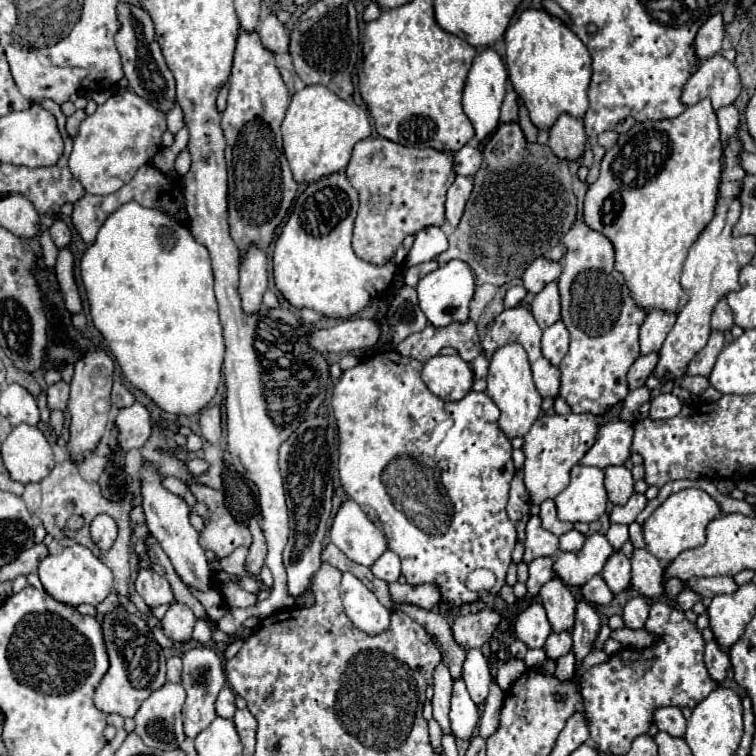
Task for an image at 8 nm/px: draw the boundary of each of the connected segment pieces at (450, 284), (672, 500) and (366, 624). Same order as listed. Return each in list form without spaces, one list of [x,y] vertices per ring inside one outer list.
[[[450,260],[448,264],[440,266],[438,270],[426,274],[418,282],[416,290],[418,290],[420,308],[432,326],[448,326],[452,322],[468,322],[468,312],[470,312],[468,306],[474,296],[474,278],[472,278],[472,270],[466,262]]]
[[[686,488],[676,494],[670,494],[662,506],[654,510],[654,514],[642,524],[646,550],[656,556],[660,562],[672,562],[680,552],[698,548],[706,540],[706,526],[710,520],[720,516],[720,506],[712,496],[708,496],[700,488]]]
[[[350,572],[342,574],[340,596],[346,616],[366,634],[380,634],[390,624],[390,610],[384,608],[378,598]]]

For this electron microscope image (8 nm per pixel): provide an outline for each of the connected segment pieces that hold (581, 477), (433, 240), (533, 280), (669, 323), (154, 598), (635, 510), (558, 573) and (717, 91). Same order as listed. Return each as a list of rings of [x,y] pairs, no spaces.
[[[576,464],[570,470],[570,484],[556,498],[556,512],[560,520],[568,522],[594,522],[606,512],[604,472]]]
[[[428,226],[424,230],[420,230],[414,238],[414,246],[412,246],[412,256],[408,252],[404,266],[416,266],[420,262],[428,262],[434,260],[438,254],[442,254],[448,248],[448,240],[446,234],[442,232],[442,228],[438,226]]]
[[[536,258],[524,272],[522,276],[522,286],[532,292],[532,294],[538,294],[548,282],[554,282],[558,280],[562,272],[562,266],[560,262],[552,262],[552,260],[546,260],[546,258]]]
[[[660,310],[648,312],[644,324],[640,326],[640,352],[642,354],[656,352],[662,346],[668,330],[672,330],[674,322],[676,322],[674,314],[666,314]]]
[[[150,568],[138,570],[138,576],[136,576],[136,584],[134,586],[136,586],[136,592],[144,598],[144,602],[148,606],[160,606],[160,604],[174,602],[172,588],[170,588],[168,580],[162,578],[160,574],[156,574]]]
[[[632,494],[630,500],[624,506],[620,506],[620,510],[612,508],[610,522],[612,524],[630,524],[644,510],[646,504],[648,504],[648,500],[644,498],[644,494]]]
[[[592,534],[586,538],[578,552],[560,552],[554,558],[552,572],[566,586],[580,588],[592,576],[600,574],[608,556],[614,552],[604,534]]]
[[[722,54],[712,56],[710,60],[700,62],[698,70],[690,76],[682,90],[682,104],[692,106],[702,98],[710,96],[714,112],[718,108],[734,104],[742,90],[738,70],[732,62],[728,62]]]

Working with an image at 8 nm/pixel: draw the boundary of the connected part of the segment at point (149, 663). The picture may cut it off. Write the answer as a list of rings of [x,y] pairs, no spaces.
[[[122,604],[102,616],[102,634],[110,666],[94,692],[94,706],[104,714],[116,712],[124,718],[132,718],[152,690],[166,682],[164,650],[156,642],[148,622],[138,614],[128,612]]]

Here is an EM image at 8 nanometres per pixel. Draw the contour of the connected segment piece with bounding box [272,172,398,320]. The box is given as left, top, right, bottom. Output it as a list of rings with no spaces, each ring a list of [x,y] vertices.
[[[336,172],[330,176],[324,176],[312,184],[306,186],[306,190],[298,196],[294,210],[290,218],[286,220],[276,244],[274,244],[274,284],[278,292],[294,306],[294,308],[312,308],[328,318],[350,318],[366,308],[370,298],[374,298],[378,292],[386,290],[388,284],[394,278],[394,272],[398,268],[396,262],[386,262],[384,266],[376,266],[370,262],[360,260],[350,244],[352,238],[352,226],[358,212],[358,192],[350,186],[344,172]]]

